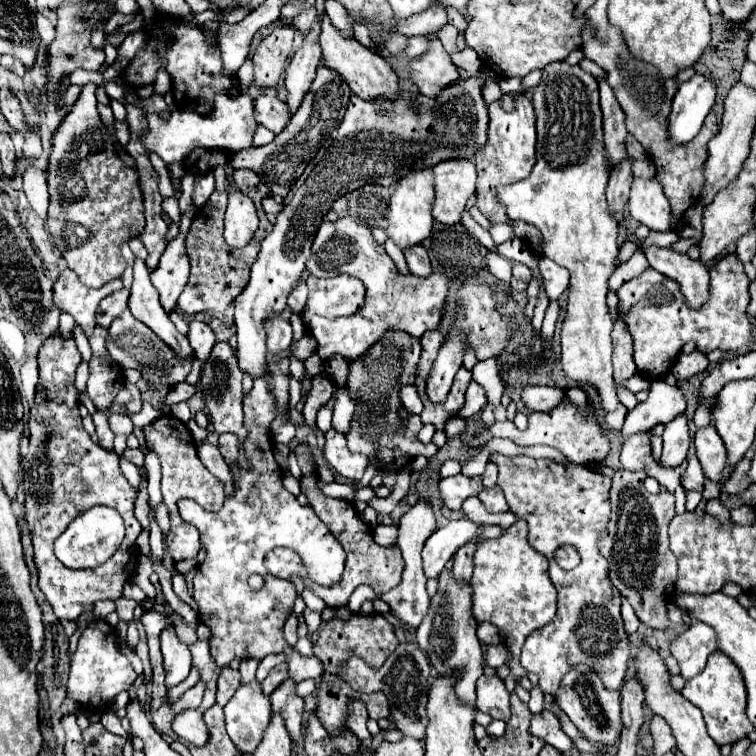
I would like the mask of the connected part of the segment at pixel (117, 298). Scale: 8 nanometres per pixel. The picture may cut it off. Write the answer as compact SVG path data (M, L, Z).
M122 288L114 294L110 294L108 298L104 298L96 310L96 322L102 326L102 328L108 328L112 324L114 318L118 318L128 306L128 296L130 296L130 290Z

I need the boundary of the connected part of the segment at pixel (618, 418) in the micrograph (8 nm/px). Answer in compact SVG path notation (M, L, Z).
M620 404L612 414L606 414L606 424L610 430L620 430L620 426L624 424L624 418L626 418L628 410L624 404Z

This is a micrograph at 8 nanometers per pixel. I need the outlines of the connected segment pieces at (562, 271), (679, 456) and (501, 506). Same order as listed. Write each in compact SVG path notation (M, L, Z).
M540 258L540 272L544 276L544 288L550 300L556 300L566 288L568 288L568 280L570 274L566 268L558 266L554 260L550 258Z
M686 414L676 416L672 422L664 424L664 452L662 462L668 468L676 468L686 460L688 448L690 448L690 432L688 432L688 420Z
M494 486L490 490L482 490L478 494L478 498L480 498L480 502L484 504L484 508L488 512L506 512L508 510L506 498L504 498L504 494L502 494L502 490L498 486Z

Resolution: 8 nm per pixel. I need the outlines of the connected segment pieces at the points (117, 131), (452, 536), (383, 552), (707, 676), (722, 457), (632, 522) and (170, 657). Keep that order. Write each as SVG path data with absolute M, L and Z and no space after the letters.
M114 120L114 136L116 136L116 142L124 148L130 142L130 126L126 122Z
M466 518L462 520L452 520L448 526L438 528L424 544L422 550L422 566L426 578L436 578L440 570L446 566L446 562L454 556L454 552L472 540L482 524L474 524Z
M298 444L294 448L296 460L300 464L302 470L302 492L308 496L312 510L316 510L318 518L330 528L330 532L338 538L338 542L344 546L346 550L346 570L342 574L342 580L330 588L326 586L316 586L314 582L310 584L310 588L326 602L326 606L330 608L342 608L348 604L350 594L354 592L354 588L358 588L360 584L370 586L376 594L388 592L390 588L400 584L402 578L402 570L404 570L404 560L400 556L400 548L398 546L380 546L374 542L370 528L360 520L358 512L354 510L354 504L348 500L336 500L336 498L328 498L322 494L318 478L316 478L316 466L314 466L314 454L308 448L308 444Z
M716 650L698 676L686 682L682 696L688 698L694 706L698 706L704 714L704 722L708 728L710 738L722 746L722 744L734 744L742 738L746 738L750 732L754 732L752 722L744 714L746 710L746 686L744 686L744 676L740 674L740 668L720 650Z
M710 426L700 428L694 436L694 444L696 444L696 456L704 470L704 476L712 482L722 482L722 472L726 466L726 450L716 428Z
M620 470L612 478L610 522L598 538L600 554L610 562L610 580L632 604L636 616L648 628L668 628L666 606L676 584L676 558L668 548L668 524L674 518L674 496L670 492L650 494L644 488L646 470Z
M168 626L160 634L162 642L162 654L164 654L164 670L166 670L166 686L176 686L180 684L192 666L192 656L190 650L184 642L178 640L174 626Z

